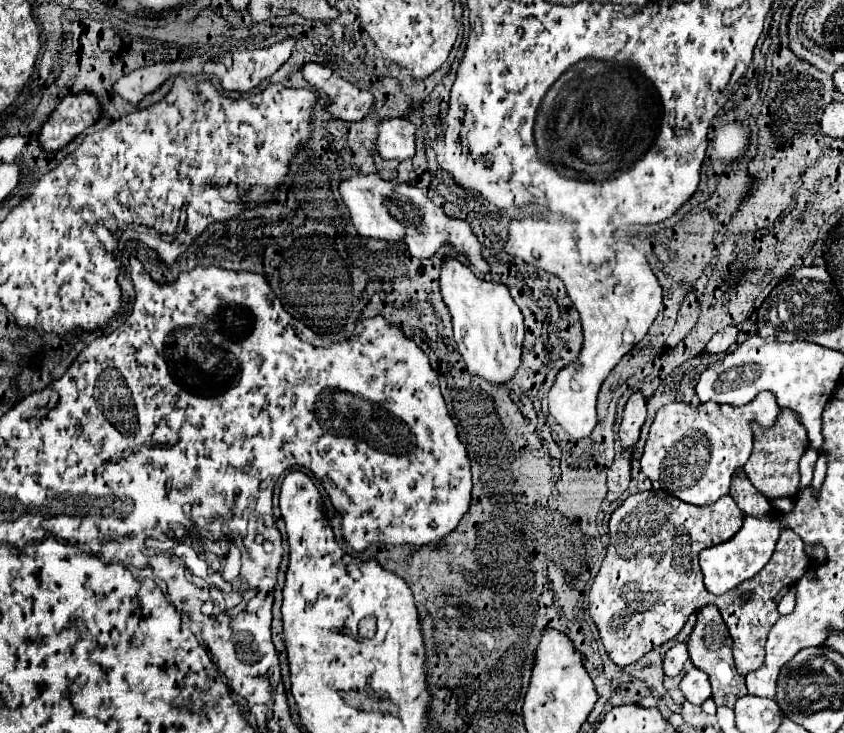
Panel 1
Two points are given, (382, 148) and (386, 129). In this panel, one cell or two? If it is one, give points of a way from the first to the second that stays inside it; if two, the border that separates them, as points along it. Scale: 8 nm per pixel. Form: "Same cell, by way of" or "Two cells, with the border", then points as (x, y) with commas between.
Same cell, by way of (382, 139)

